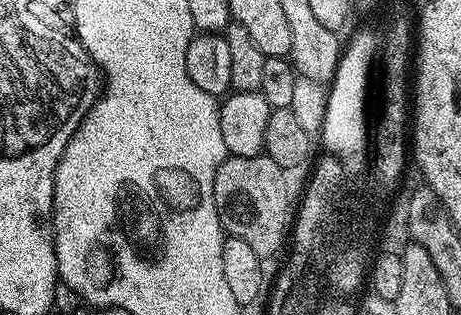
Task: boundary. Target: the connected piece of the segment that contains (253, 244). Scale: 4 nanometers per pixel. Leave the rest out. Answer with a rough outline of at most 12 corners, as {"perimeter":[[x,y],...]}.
{"perimeter":[[265,153],[215,172],[221,229],[268,260],[294,220],[286,171]]}

